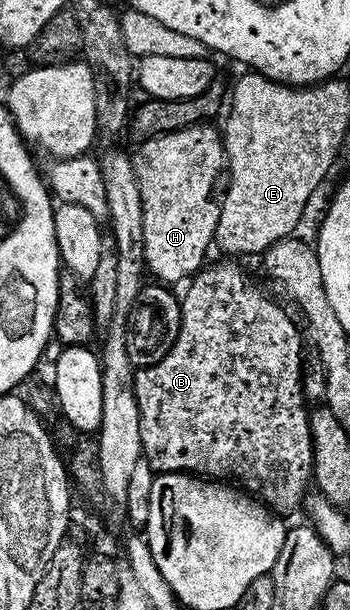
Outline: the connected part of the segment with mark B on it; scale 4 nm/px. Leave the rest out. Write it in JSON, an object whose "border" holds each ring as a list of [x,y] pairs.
{"border":[[[239,264],[216,265],[205,268],[187,286],[188,294],[182,297],[180,314],[180,338],[176,345],[158,363],[149,369],[141,369],[136,375],[136,394],[138,395],[138,411],[142,415],[142,443],[144,457],[152,467],[153,474],[182,473],[195,475],[200,479],[211,479],[216,483],[231,483],[243,492],[259,499],[277,515],[301,512],[306,498],[314,485],[314,451],[312,450],[312,419],[310,408],[304,402],[304,341],[300,338],[300,329],[288,318],[288,313],[280,305],[275,305],[254,282],[239,269]]]}

